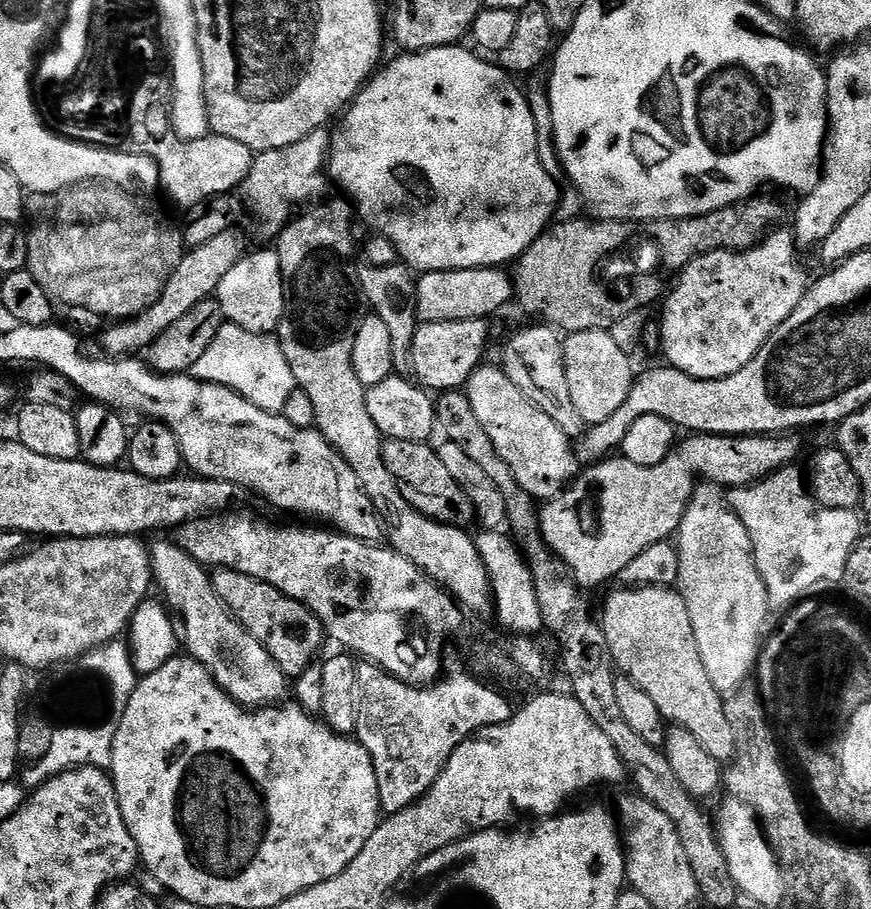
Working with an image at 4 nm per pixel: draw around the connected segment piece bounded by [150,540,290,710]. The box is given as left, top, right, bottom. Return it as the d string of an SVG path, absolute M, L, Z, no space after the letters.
M160 540L151 545L152 579L163 603L173 613L180 612L182 644L187 655L193 656L218 682L218 686L232 700L249 710L279 705L289 695L290 680L274 662L274 658L245 628L237 622L228 607L214 594L209 569L191 556L179 543Z

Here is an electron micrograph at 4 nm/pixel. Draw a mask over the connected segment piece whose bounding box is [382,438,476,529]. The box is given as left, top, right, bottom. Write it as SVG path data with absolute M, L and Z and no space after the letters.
M387 438L382 446L382 462L386 470L390 470L394 482L398 482L398 490L414 510L418 510L426 518L434 522L442 522L446 526L467 529L468 523L476 520L476 508L472 499L462 490L450 470L442 463L439 451L431 448L431 443L402 438Z

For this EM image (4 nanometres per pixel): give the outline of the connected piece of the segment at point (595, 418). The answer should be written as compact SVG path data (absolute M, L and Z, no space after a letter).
M586 330L573 332L564 340L566 386L570 386L570 399L588 426L606 422L626 402L634 383L632 360L612 334L608 330Z

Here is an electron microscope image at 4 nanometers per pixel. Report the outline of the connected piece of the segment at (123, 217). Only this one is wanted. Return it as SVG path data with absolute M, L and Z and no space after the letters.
M85 182L74 184L70 188L63 188L56 192L33 192L25 199L25 211L28 217L27 241L29 243L29 257L27 259L27 271L33 275L38 286L46 291L49 298L57 305L64 304L72 308L80 308L88 312L93 312L96 316L105 316L108 322L119 322L121 320L130 320L132 317L142 314L166 290L166 282L170 282L170 274L178 270L178 262L182 262L186 245L184 243L184 233L176 224L167 216L166 213L156 212L152 209L151 199L135 192L127 192L121 188L116 188L112 184L103 182Z

